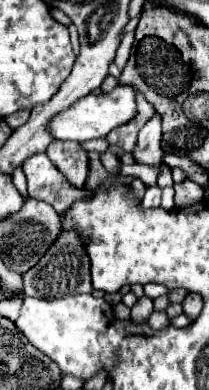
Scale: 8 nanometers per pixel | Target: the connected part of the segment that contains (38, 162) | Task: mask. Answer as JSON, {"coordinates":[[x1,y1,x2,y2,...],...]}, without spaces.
{"coordinates":[[36,153,28,157,22,165,28,181,28,195,40,201,50,203,58,213,72,207,76,201,88,201,94,197,90,189,76,189,60,177,60,171,48,161,46,153]]}

